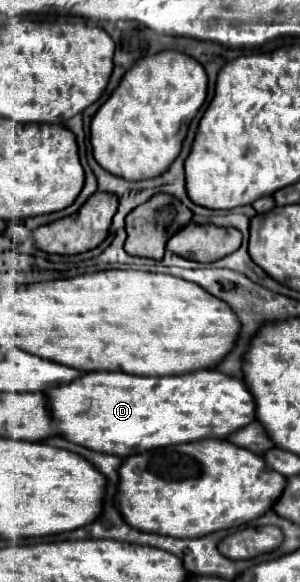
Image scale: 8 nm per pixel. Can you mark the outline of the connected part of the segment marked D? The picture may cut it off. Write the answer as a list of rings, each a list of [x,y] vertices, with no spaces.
[[[198,370],[182,376],[160,378],[132,376],[126,372],[86,372],[70,384],[48,390],[46,396],[50,404],[50,414],[54,416],[54,426],[64,438],[84,448],[114,454],[120,458],[182,442],[186,444],[206,438],[226,440],[230,434],[256,420],[256,402],[246,382],[218,370]]]

